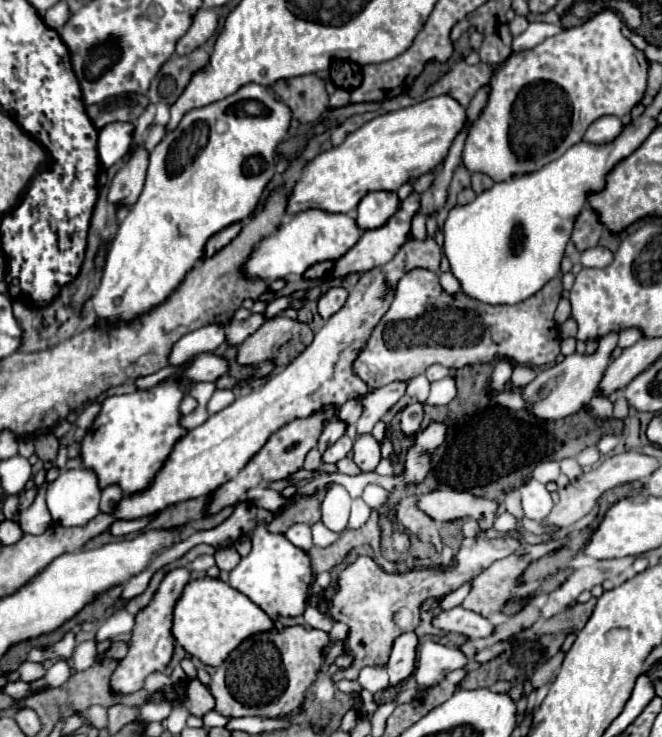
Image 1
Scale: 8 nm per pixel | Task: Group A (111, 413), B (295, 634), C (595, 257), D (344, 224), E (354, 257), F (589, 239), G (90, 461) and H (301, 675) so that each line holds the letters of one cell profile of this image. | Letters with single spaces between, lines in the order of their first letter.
A G
B H
C
D
E
F

